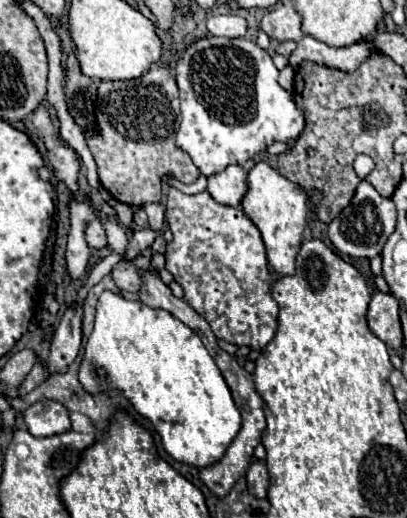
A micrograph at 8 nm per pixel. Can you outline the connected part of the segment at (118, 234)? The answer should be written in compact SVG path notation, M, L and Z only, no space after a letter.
M100 218L104 228L106 228L106 236L108 236L108 248L112 248L112 252L116 254L124 254L126 252L126 246L128 246L128 240L126 240L126 234L124 230L116 224L116 222L110 222L110 220L104 220Z

